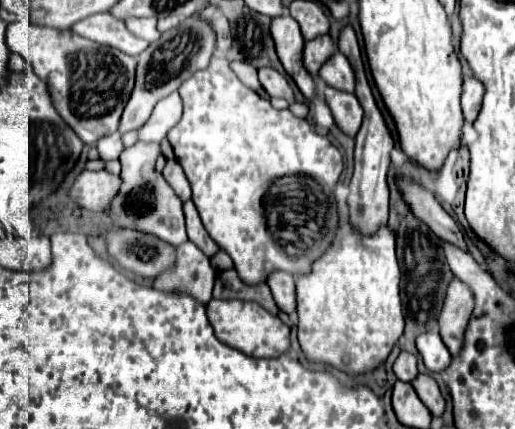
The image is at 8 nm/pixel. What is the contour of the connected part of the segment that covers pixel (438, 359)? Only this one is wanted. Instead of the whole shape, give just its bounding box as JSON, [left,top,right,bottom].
[417,331,451,371]

